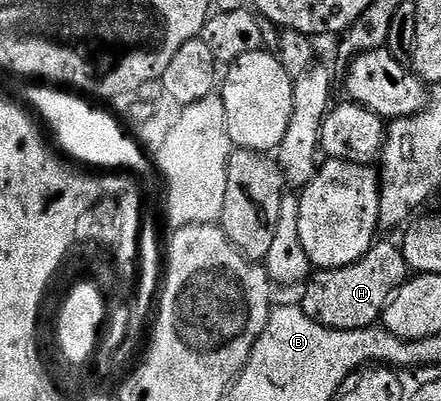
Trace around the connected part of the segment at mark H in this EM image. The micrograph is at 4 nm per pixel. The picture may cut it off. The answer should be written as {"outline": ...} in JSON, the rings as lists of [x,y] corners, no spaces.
{"outline":[[[377,241],[354,264],[333,270],[316,270],[303,287],[302,309],[310,320],[331,330],[367,330],[383,319],[386,304],[408,281],[410,271],[403,249]]]}

